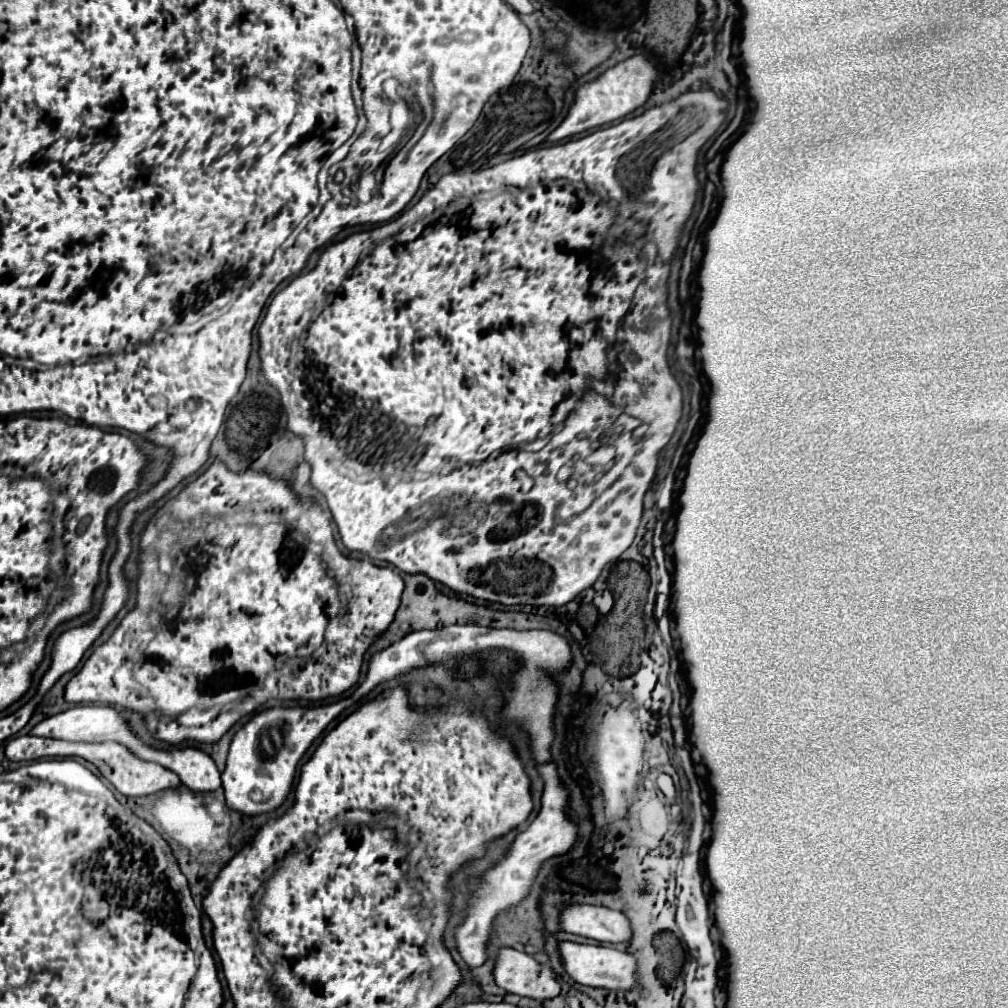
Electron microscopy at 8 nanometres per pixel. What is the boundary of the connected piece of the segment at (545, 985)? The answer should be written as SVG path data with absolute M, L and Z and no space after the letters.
M499 947L493 965L495 983L507 993L531 999L553 999L559 995L559 983L549 967L539 965L533 957L513 949Z

